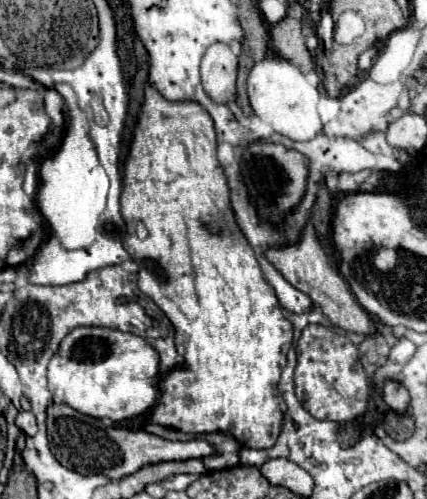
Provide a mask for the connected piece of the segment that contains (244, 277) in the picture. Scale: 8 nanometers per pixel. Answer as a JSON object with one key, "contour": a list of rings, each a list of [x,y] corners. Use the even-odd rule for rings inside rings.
{"contour":[[[155,89],[145,91],[141,117],[123,171],[121,213],[127,223],[125,249],[139,265],[139,289],[171,319],[177,351],[191,371],[191,375],[179,375],[179,381],[169,379],[167,383],[167,377],[161,379],[163,389],[149,423],[191,435],[219,431],[253,449],[273,447],[285,413],[285,401],[277,391],[277,383],[287,363],[293,327],[285,319],[273,287],[263,279],[253,247],[235,221],[227,179],[217,161],[213,121],[201,105],[169,103]],[[139,223],[147,229],[147,237],[137,235]]]}

